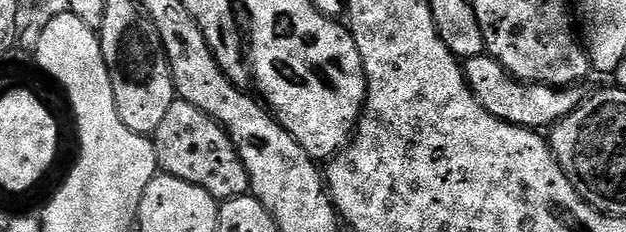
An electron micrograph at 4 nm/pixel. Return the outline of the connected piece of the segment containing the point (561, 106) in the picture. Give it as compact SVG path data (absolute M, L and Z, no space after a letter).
M489 55L471 57L465 62L466 81L482 106L498 119L513 125L535 131L545 130L563 121L582 102L584 93L578 87L557 85L537 85L528 81L518 81L502 64Z

